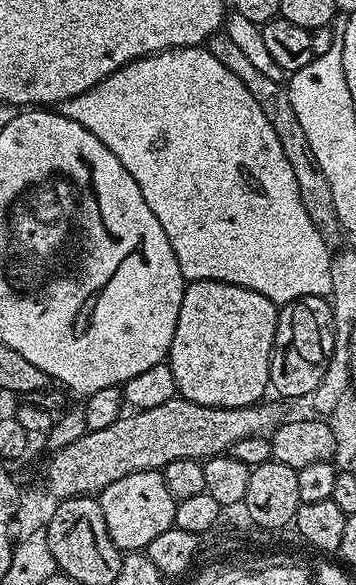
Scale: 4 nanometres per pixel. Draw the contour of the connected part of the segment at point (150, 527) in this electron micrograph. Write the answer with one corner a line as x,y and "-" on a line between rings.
160,470
131,472
131,476
123,476
123,480
107,484
107,488
100,491
99,501
107,532
123,552
144,551
155,536
174,529
178,501
171,496
171,492
167,492
167,484

